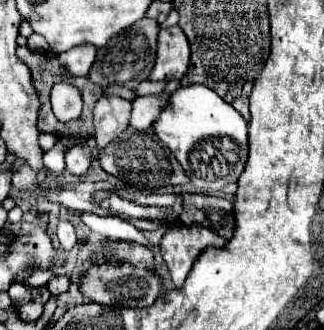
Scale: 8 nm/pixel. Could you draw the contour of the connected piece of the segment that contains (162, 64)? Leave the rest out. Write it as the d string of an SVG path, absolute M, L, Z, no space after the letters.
M179 26L159 32L159 46L151 80L179 80L189 68L189 42Z

